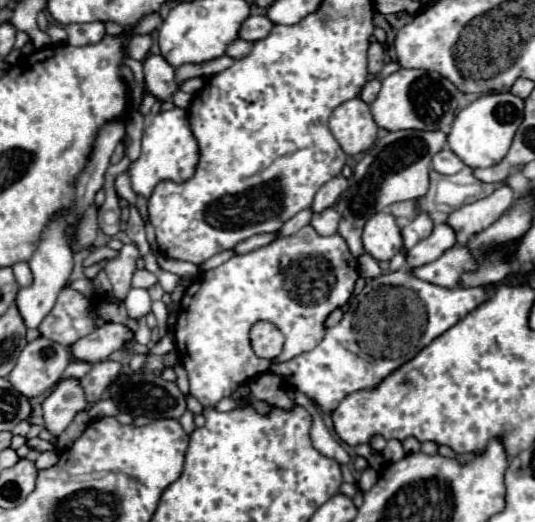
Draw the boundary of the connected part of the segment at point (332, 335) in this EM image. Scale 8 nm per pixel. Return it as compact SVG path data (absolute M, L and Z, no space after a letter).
M408 270L394 272L394 280L368 280L364 290L364 296L356 300L356 308L344 312L340 324L328 328L326 336L314 350L294 356L288 362L274 362L284 344L284 336L280 336L278 328L272 328L272 324L268 322L260 322L254 324L250 332L255 354L272 360L270 372L278 374L282 380L292 380L292 388L304 392L326 414L332 414L340 400L348 394L356 390L376 388L386 376L412 360L434 338L444 334L448 328L452 328L452 324L462 320L468 312L472 312L480 302L486 300L484 286L442 288L416 278Z

